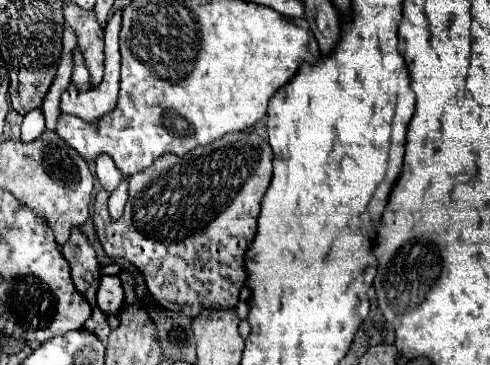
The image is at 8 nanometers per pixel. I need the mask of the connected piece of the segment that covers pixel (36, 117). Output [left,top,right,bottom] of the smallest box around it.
[21,108,45,144]

